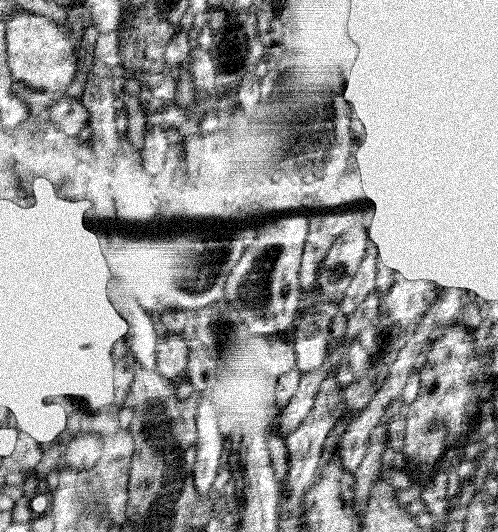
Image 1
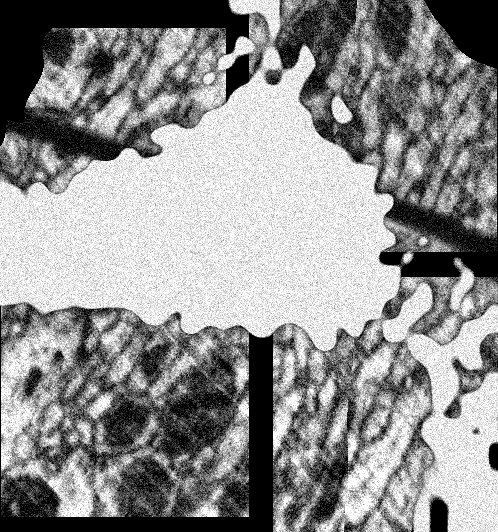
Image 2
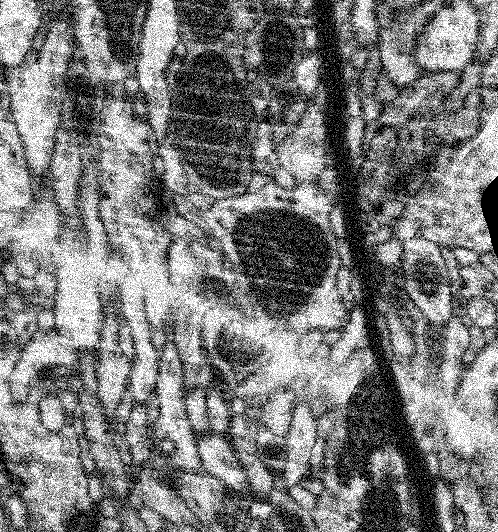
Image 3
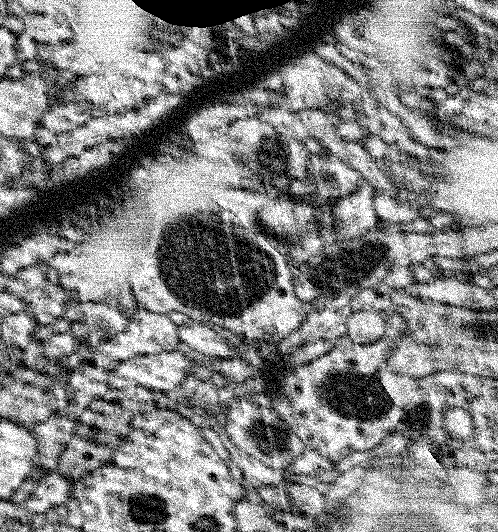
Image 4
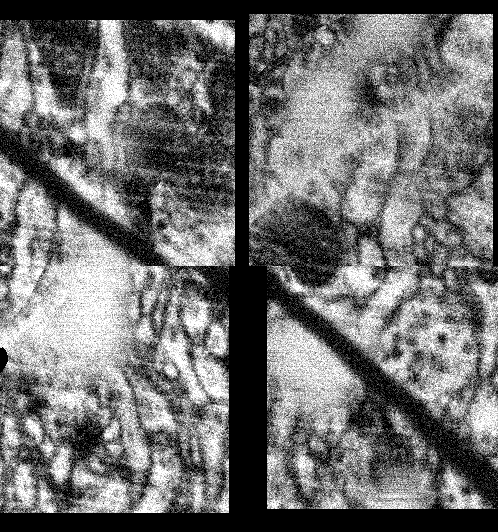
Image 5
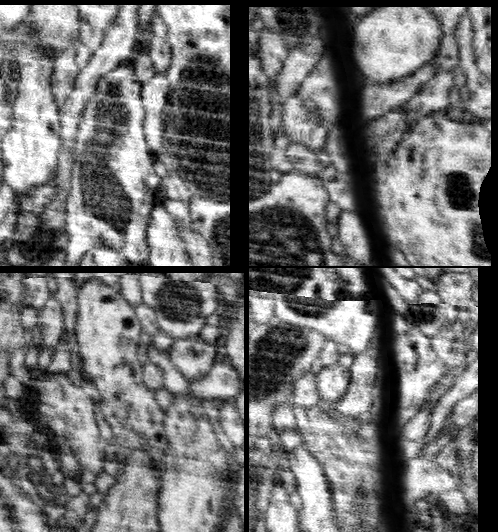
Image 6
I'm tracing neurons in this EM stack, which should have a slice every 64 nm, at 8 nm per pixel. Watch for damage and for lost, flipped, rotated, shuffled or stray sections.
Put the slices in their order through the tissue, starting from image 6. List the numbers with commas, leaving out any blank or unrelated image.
6, 4, 1, 5, 3, 2

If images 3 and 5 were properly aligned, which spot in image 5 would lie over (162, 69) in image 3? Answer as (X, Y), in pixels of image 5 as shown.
(110, 122)

